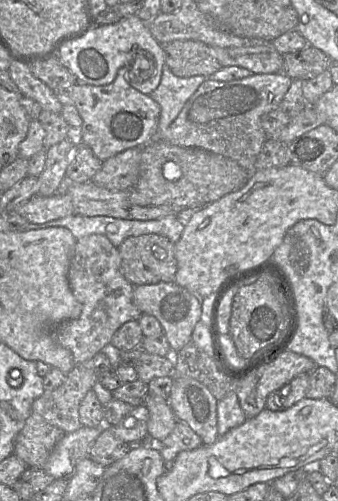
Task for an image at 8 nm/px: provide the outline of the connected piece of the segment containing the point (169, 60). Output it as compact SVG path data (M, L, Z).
M175 40L162 45L165 63L178 77L210 77L222 66L207 44L195 40Z

